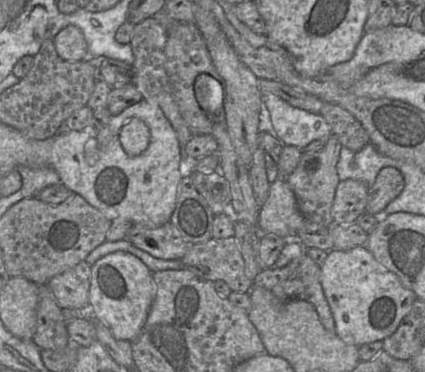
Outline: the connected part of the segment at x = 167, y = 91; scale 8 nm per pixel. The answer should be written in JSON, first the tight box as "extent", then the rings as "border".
{"extent":[129,16,193,150],"border":[[[154,16],[148,17],[135,25],[133,36],[129,42],[135,58],[132,64],[132,84],[142,94],[143,99],[153,101],[159,105],[175,130],[180,149],[183,150],[193,136],[174,101],[168,76],[165,71],[165,47],[167,41],[168,30]]]}

